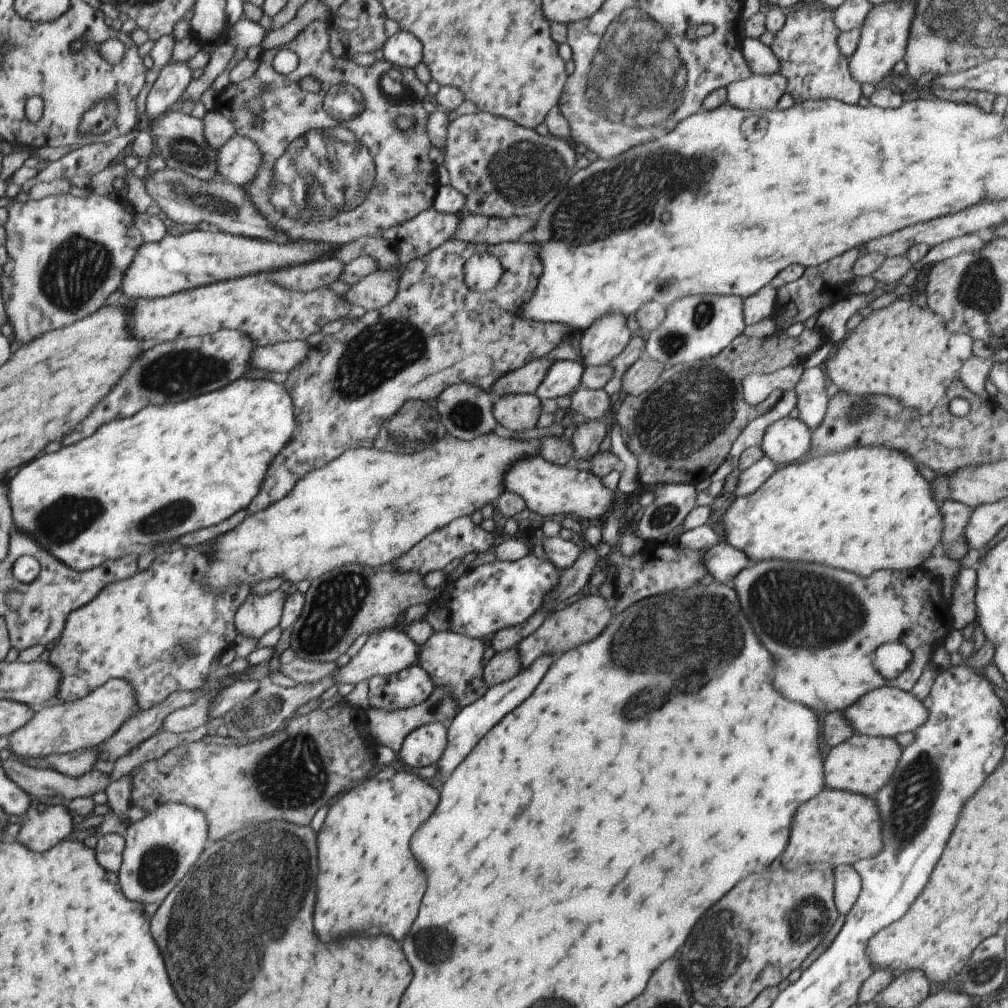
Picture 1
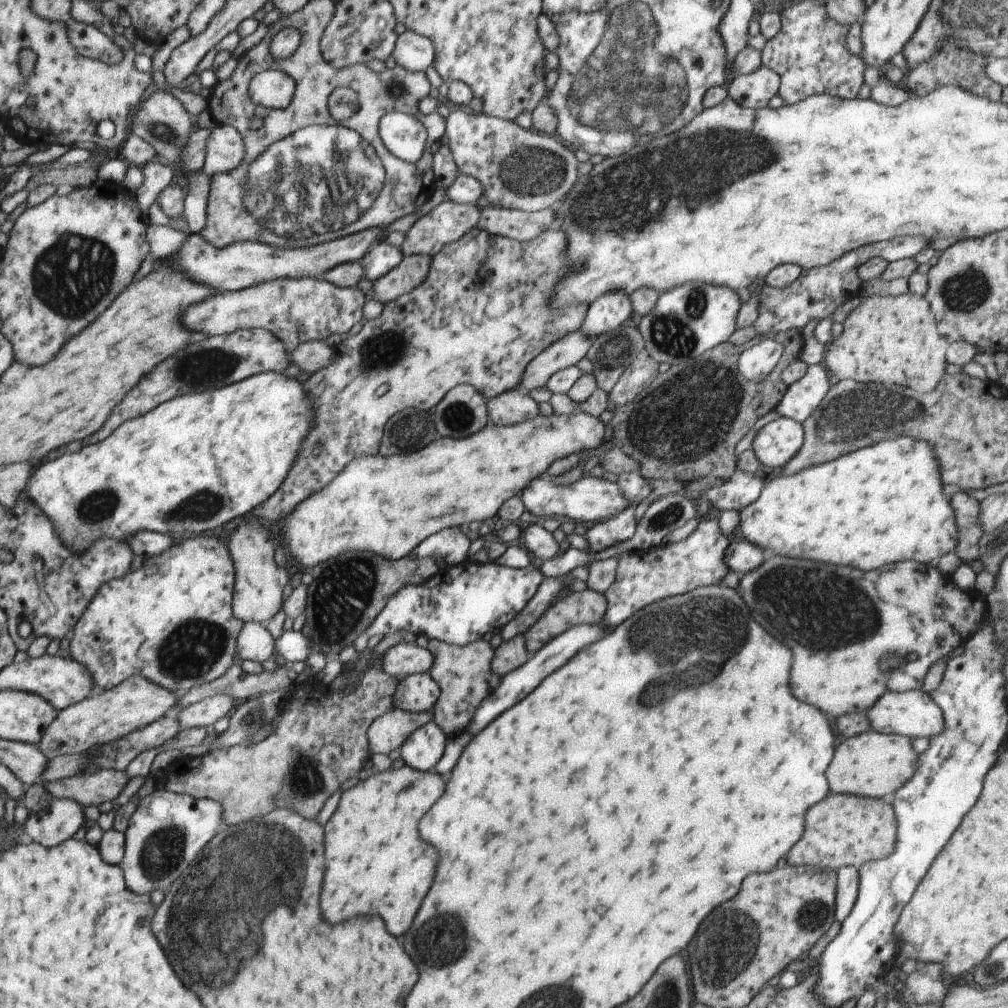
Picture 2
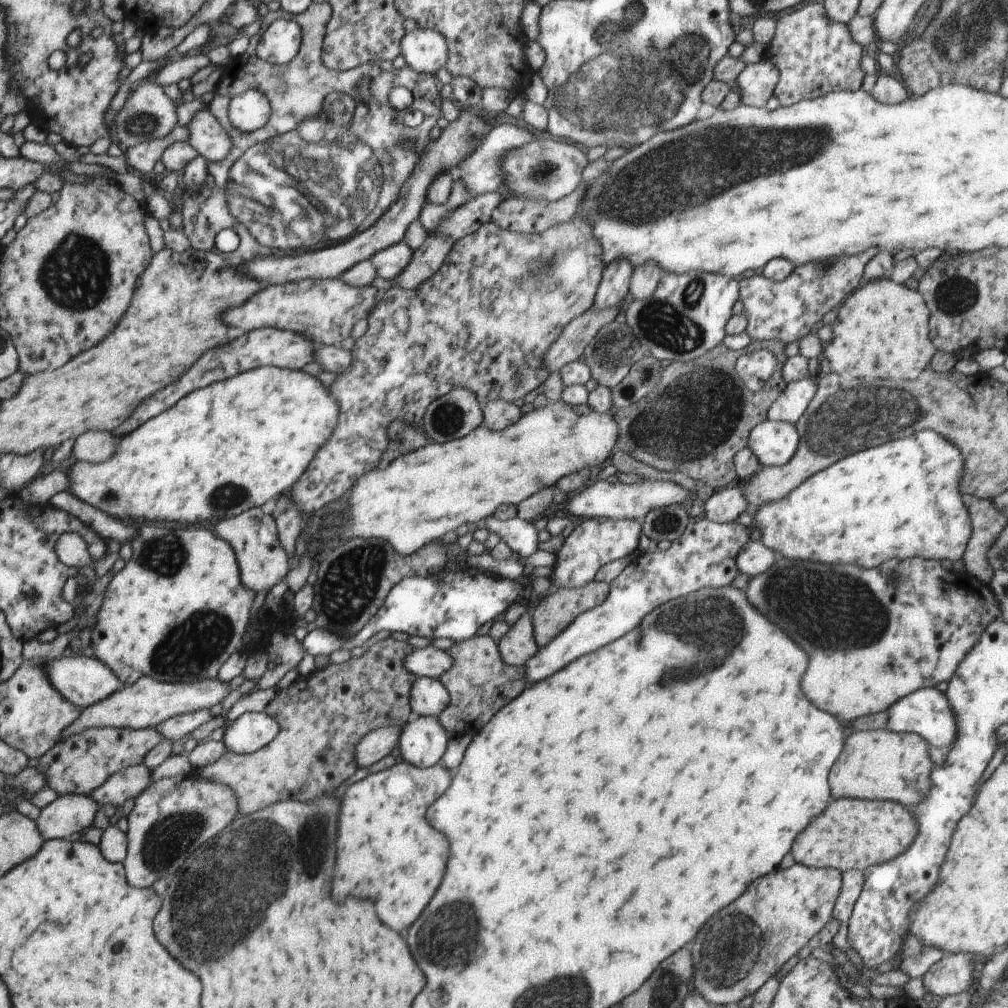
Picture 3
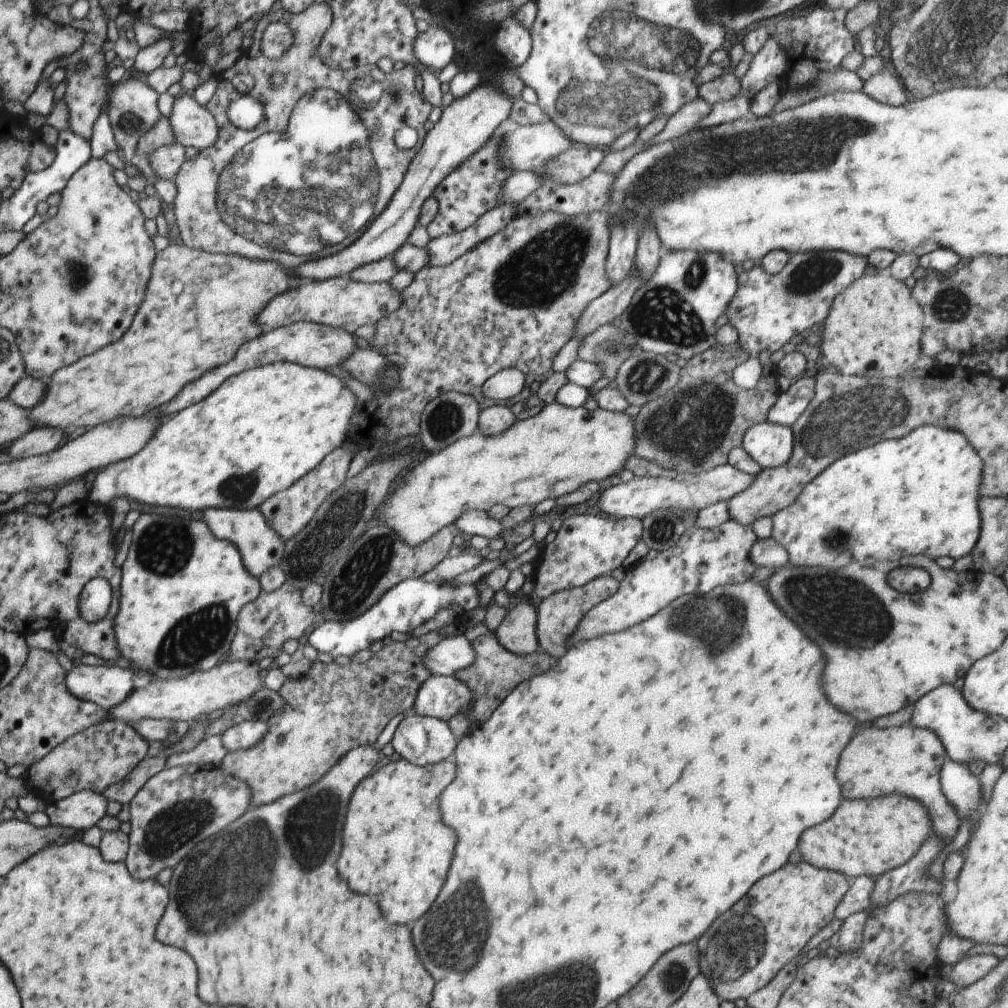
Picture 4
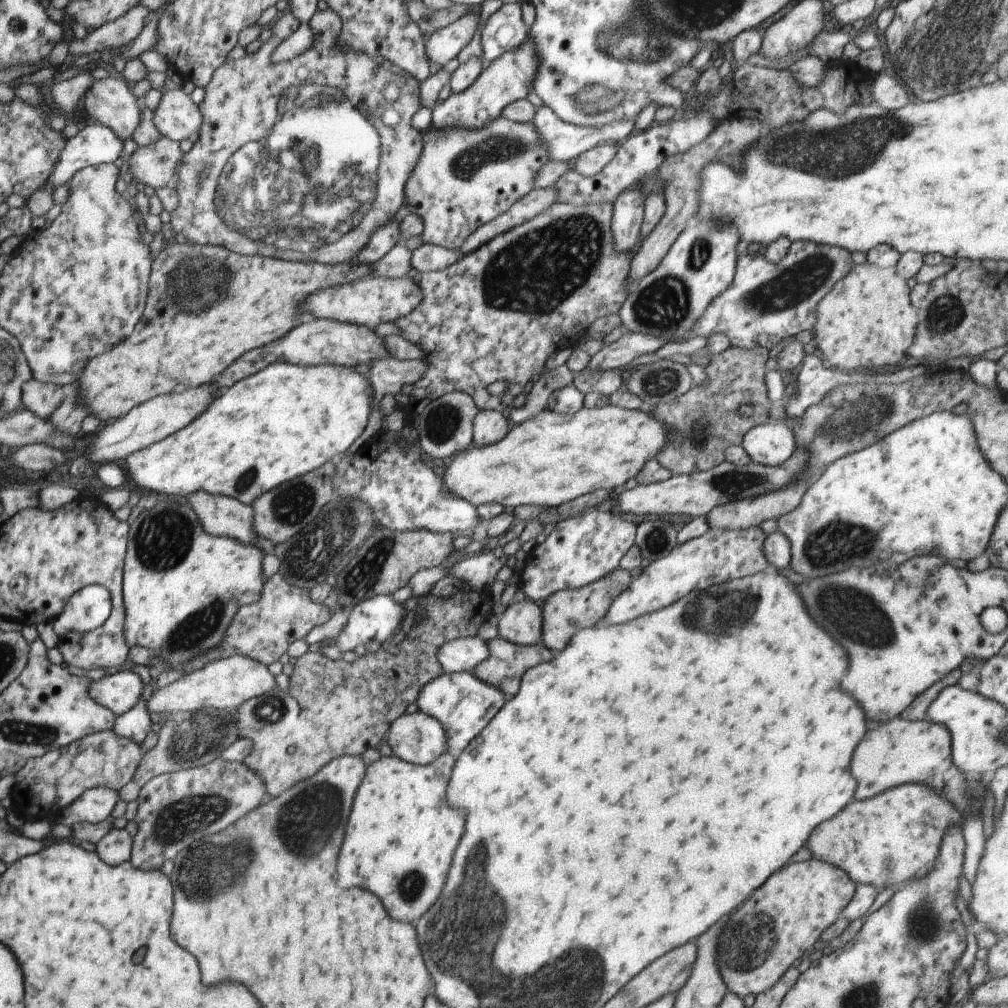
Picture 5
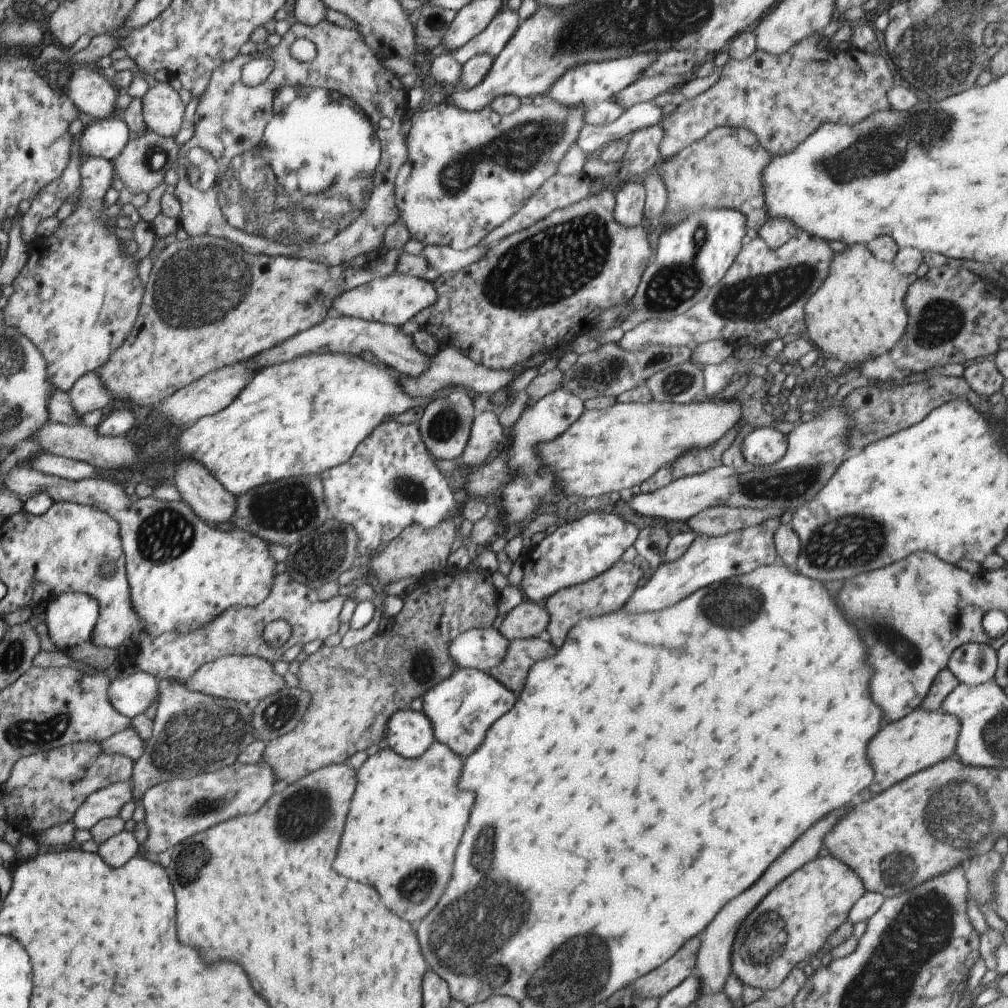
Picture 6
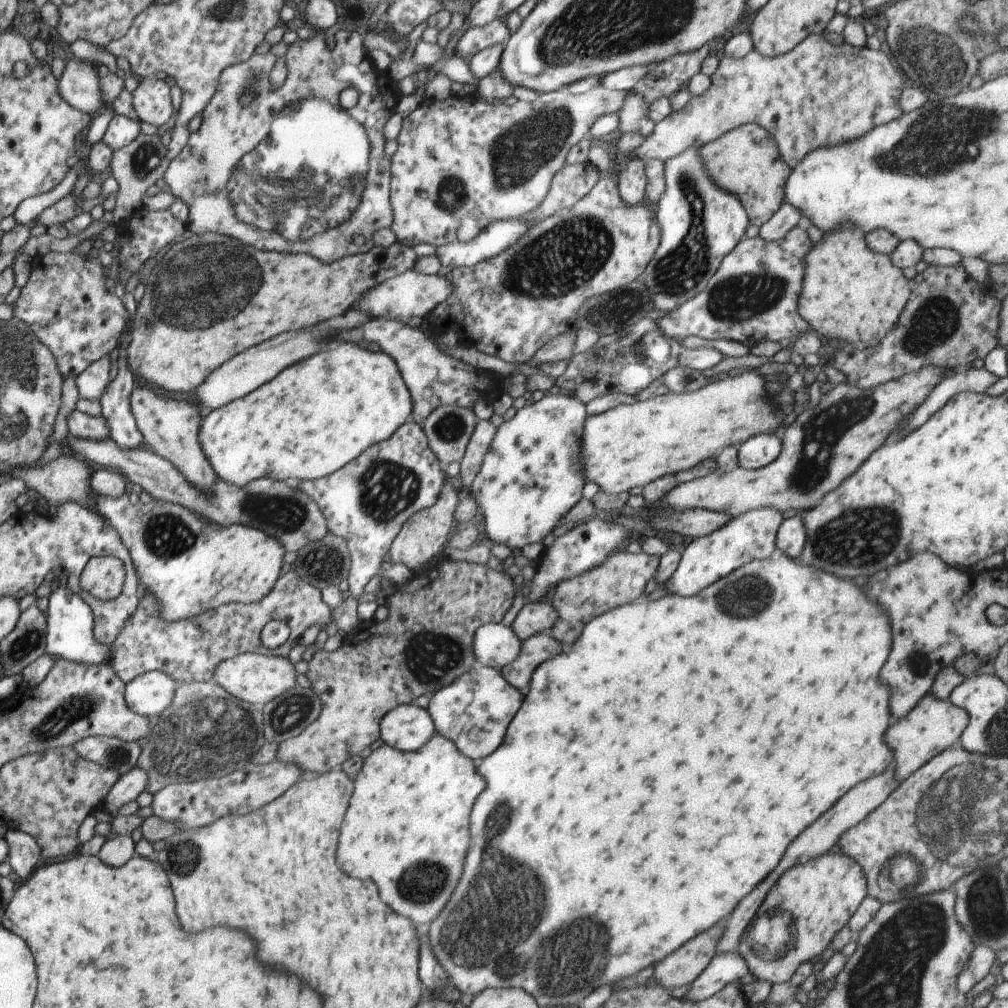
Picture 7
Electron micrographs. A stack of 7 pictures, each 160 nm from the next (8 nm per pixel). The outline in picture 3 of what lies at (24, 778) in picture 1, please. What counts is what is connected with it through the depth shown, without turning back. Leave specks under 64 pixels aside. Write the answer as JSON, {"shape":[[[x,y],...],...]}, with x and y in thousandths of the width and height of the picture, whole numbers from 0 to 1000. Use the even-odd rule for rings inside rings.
{"shape":[[[142,756],[110,768],[93,787],[87,789],[96,797],[112,798],[118,803],[128,792],[132,794],[150,777],[150,766]]]}

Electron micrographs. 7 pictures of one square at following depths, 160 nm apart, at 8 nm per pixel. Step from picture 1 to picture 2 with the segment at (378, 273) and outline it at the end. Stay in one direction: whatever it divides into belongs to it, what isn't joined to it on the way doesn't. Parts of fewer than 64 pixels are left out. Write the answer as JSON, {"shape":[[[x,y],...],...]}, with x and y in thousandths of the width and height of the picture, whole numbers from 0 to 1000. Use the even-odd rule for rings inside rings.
{"shape":[[[422,252],[402,254],[395,264],[391,264],[385,272],[371,279],[366,297],[371,296],[381,302],[409,290],[421,280],[429,258],[429,254]]]}

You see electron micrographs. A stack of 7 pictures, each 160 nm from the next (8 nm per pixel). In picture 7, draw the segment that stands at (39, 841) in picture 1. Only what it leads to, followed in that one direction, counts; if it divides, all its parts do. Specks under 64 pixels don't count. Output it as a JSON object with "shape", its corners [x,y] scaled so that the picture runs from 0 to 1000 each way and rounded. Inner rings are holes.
{"shape":[[[137,760],[133,761],[129,766],[119,770],[114,776],[114,780],[103,793],[103,800],[93,809],[98,815],[110,815],[115,812],[115,804],[129,796],[136,794],[141,790],[148,780],[148,768]]]}

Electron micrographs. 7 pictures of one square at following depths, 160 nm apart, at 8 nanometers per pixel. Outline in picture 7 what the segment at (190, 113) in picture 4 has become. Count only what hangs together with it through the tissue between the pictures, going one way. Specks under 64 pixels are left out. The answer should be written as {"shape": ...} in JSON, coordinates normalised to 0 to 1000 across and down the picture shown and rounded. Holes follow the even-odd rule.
{"shape":[[[153,73],[138,79],[137,86],[131,90],[131,101],[139,121],[149,122],[158,127],[165,123],[171,111],[169,79],[157,78]]]}

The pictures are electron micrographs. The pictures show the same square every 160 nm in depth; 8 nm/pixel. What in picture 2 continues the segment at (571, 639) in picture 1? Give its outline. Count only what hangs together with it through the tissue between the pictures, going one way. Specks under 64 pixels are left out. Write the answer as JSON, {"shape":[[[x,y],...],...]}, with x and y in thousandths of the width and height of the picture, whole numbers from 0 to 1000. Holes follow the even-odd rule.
{"shape":[[[583,583],[551,596],[520,628],[526,651],[565,622],[596,616],[601,604],[600,590]]]}

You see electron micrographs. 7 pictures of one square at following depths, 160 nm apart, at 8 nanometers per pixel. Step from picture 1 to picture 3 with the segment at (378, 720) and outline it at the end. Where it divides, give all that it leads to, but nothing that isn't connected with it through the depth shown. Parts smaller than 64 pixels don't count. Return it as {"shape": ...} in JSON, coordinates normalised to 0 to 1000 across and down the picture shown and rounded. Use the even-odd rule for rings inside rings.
{"shape":[[[379,721],[357,733],[353,739],[352,758],[355,762],[367,761],[385,750],[393,738],[399,721]]]}

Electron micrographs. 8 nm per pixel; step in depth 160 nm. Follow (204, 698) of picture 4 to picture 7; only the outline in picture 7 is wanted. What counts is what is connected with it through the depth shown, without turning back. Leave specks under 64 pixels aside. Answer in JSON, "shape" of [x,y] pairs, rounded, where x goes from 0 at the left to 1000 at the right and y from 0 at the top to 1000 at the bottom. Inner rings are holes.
{"shape":[[[246,647],[221,655],[213,663],[211,675],[233,691],[260,701],[271,692],[292,683],[296,679],[295,670],[291,657],[282,650]]]}

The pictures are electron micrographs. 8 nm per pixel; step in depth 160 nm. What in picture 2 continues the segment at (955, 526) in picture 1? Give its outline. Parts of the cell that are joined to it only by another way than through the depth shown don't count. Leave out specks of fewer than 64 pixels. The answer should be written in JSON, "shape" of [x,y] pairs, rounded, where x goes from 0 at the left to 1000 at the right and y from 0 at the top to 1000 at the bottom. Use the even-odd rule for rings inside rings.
{"shape":[[[957,487],[949,488],[942,496],[951,524],[951,537],[947,549],[956,559],[970,555],[970,536],[977,529],[971,517],[972,498]]]}

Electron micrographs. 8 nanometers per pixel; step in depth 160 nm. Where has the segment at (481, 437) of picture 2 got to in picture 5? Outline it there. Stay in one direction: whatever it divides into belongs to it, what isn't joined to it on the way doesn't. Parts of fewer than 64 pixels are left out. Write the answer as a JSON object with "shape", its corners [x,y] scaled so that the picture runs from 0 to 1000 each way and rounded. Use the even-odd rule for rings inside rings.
{"shape":[[[604,401],[589,406],[578,404],[570,411],[554,411],[542,405],[512,421],[496,438],[476,444],[468,441],[466,445],[448,450],[448,457],[442,462],[438,476],[444,488],[472,504],[490,498],[502,505],[520,501],[554,503],[589,486],[608,489],[611,483],[630,474],[639,464],[639,458],[653,452],[661,438],[663,429],[660,429],[657,419],[634,406],[621,407]]]}

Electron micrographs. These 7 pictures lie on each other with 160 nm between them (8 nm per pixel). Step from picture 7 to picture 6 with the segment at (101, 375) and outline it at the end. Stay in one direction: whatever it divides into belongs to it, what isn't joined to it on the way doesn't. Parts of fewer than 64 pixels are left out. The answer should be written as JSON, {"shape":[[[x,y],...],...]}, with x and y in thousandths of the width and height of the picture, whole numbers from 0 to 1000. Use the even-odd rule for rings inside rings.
{"shape":[[[97,368],[83,371],[67,390],[71,403],[79,415],[86,409],[100,407],[105,405],[107,401],[111,401],[110,389],[102,380]]]}

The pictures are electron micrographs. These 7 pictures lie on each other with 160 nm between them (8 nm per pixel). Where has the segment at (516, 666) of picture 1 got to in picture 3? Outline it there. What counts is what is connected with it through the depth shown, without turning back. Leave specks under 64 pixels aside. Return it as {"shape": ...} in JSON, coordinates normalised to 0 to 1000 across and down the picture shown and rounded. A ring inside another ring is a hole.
{"shape":[[[523,606],[505,621],[494,641],[497,652],[503,660],[520,660],[534,647],[529,615]]]}

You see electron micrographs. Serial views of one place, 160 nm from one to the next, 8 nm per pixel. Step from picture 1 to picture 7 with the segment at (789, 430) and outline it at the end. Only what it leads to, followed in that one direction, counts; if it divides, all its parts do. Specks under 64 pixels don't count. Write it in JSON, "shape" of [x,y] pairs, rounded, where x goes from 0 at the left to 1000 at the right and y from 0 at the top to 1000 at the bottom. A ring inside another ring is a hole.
{"shape":[[[756,430],[744,434],[732,444],[733,462],[753,465],[768,458],[776,446],[775,432]]]}

